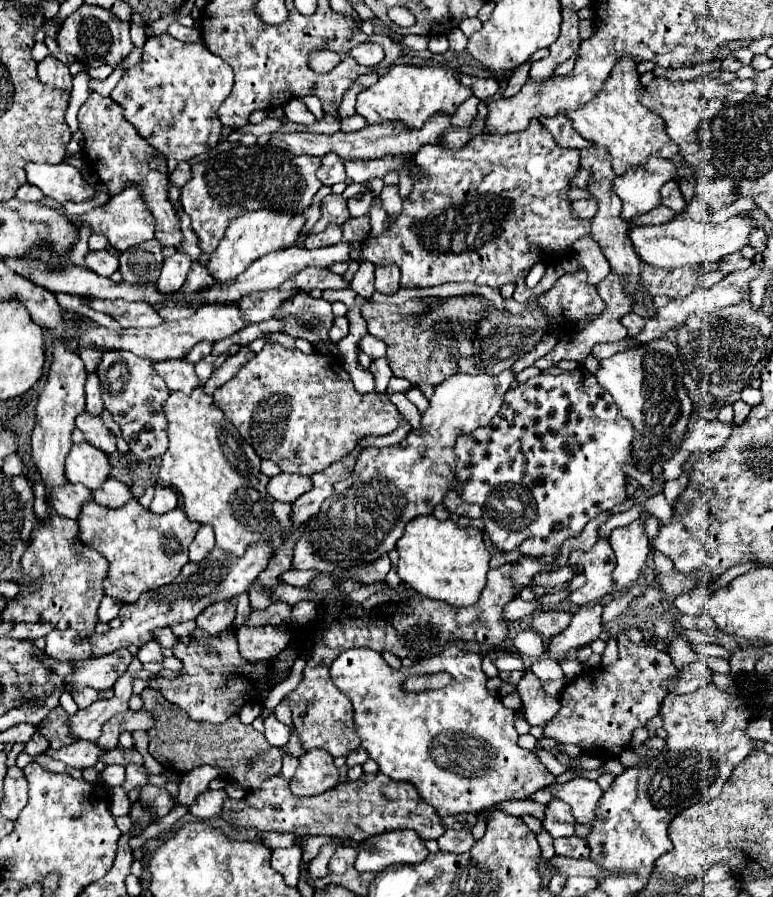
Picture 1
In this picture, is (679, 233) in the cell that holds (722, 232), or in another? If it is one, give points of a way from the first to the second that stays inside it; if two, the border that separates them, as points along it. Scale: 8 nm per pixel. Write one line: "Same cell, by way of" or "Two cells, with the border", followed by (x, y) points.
Same cell, by way of (685, 238)

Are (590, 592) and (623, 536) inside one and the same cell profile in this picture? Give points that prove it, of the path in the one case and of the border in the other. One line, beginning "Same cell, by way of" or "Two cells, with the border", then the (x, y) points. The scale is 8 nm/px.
Two cells, with the border (609, 539), (615, 553), (616, 562), (614, 572), (612, 573), (614, 584), (609, 597)

